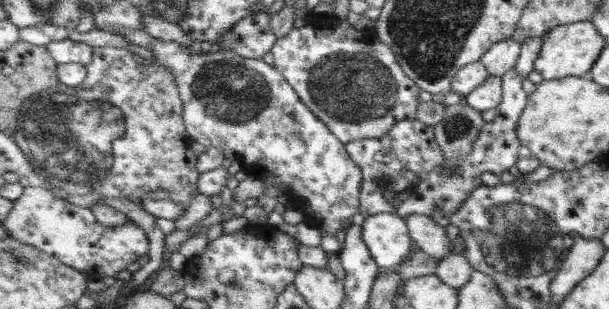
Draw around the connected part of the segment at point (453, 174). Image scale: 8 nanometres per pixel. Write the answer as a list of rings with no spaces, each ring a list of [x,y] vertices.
[[[514,68],[508,69],[499,78],[501,79],[501,98],[496,107],[498,115],[489,123],[482,123],[478,135],[472,144],[470,153],[461,157],[459,163],[453,163],[451,167],[445,165],[445,157],[428,175],[416,184],[416,191],[404,200],[397,209],[400,217],[407,218],[409,215],[422,214],[428,216],[440,210],[444,217],[452,215],[456,208],[469,196],[472,188],[482,185],[478,176],[484,171],[489,171],[497,176],[512,167],[518,157],[520,142],[516,137],[517,120],[526,105],[527,94],[522,90],[523,77],[517,76]]]

